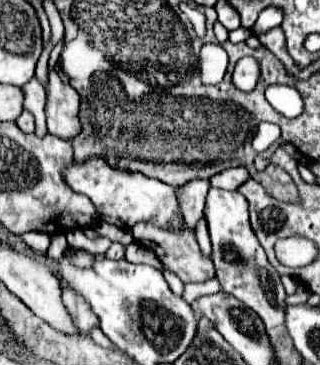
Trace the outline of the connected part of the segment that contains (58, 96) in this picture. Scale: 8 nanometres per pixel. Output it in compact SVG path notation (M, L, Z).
M52 60L50 72L48 72L48 88L46 88L48 132L62 140L70 140L70 136L74 138L80 132L78 106L80 106L78 92L70 84L60 80L60 76L54 70L54 60Z

